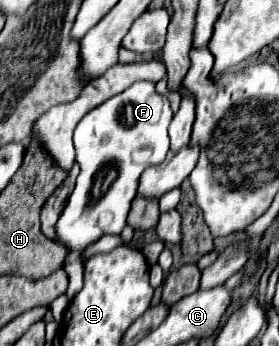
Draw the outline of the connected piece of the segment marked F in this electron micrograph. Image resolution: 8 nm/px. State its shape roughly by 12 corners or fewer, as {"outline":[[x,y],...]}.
{"outline":[[136,82],[78,122],[70,250],[120,236],[170,148],[170,102]]}

